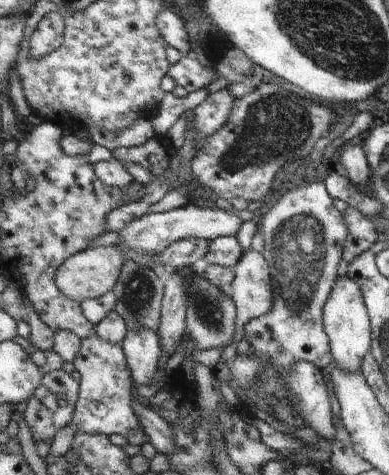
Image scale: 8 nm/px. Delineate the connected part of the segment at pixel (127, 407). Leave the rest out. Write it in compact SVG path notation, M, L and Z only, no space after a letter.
M94 332L90 338L84 340L82 350L74 362L74 368L82 376L78 406L74 412L74 420L64 430L60 430L56 440L52 442L50 456L62 458L62 456L66 456L66 452L72 452L74 438L78 434L100 434L100 436L122 434L128 438L130 444L136 444L136 446L146 444L146 436L144 436L146 432L144 432L144 426L138 424L140 418L134 408L136 380L132 376L124 346L112 344Z

